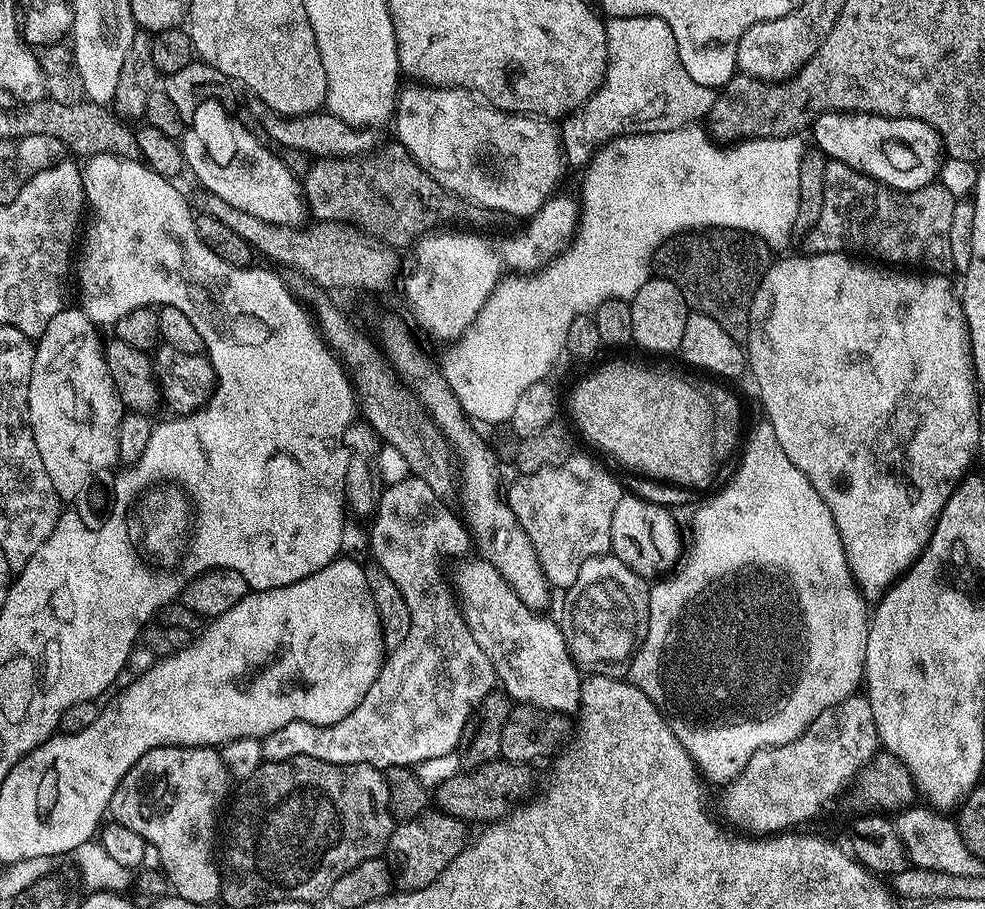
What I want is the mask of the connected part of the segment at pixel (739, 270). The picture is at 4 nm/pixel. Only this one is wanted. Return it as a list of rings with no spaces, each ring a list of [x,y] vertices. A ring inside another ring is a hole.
[[[698,228],[676,233],[668,240],[663,240],[652,256],[652,268],[657,277],[674,282],[688,303],[689,309],[714,318],[730,338],[741,342],[747,341],[750,326],[750,306],[760,280],[768,273],[774,260],[773,249],[753,232],[743,232],[740,228]]]

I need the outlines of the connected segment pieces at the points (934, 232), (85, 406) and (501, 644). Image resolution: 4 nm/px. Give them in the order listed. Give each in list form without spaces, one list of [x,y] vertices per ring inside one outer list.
[[[828,160],[826,163],[826,178],[824,179],[824,197],[822,198],[822,214],[818,218],[818,222],[814,226],[814,230],[810,230],[807,236],[803,237],[802,244],[805,244],[809,253],[815,254],[817,252],[842,252],[847,253],[848,248],[857,248],[860,253],[868,258],[879,258],[881,261],[887,262],[889,265],[900,263],[900,266],[912,266],[915,260],[920,260],[928,252],[928,247],[932,247],[932,268],[931,271],[936,274],[948,274],[953,271],[952,260],[950,254],[950,222],[954,215],[954,208],[957,201],[948,191],[944,189],[943,184],[933,182],[927,184],[925,188],[919,188],[913,192],[894,192],[891,188],[886,187],[885,184],[878,184],[869,176],[863,176],[862,173],[854,171],[853,168],[838,162],[837,160]]]
[[[65,306],[58,314],[54,314],[54,318],[50,318],[50,326],[46,326],[34,344],[36,353],[28,387],[28,425],[32,427],[38,454],[42,454],[42,466],[46,466],[46,474],[50,474],[50,482],[54,482],[54,490],[61,501],[65,505],[74,506],[75,511],[85,518],[91,517],[92,512],[92,504],[87,496],[88,487],[95,482],[99,472],[117,463],[120,454],[118,426],[125,414],[106,366],[102,336],[96,333],[88,316],[89,313],[79,307]]]
[[[476,558],[473,564],[461,570],[456,588],[470,634],[474,634],[474,642],[482,646],[482,654],[490,658],[499,687],[520,706],[540,708],[544,712],[579,713],[582,673],[572,661],[559,623],[555,619],[547,620],[537,609],[526,606],[526,602],[522,602],[522,598],[518,598],[515,590],[504,581],[502,574],[498,574],[495,566],[483,558]]]

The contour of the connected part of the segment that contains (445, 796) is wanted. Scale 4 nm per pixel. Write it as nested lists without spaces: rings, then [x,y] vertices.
[[[497,758],[476,771],[461,771],[459,776],[442,782],[434,790],[434,804],[441,812],[457,816],[460,820],[487,826],[512,815],[513,811],[529,799],[532,792],[532,771],[526,764],[509,764]]]

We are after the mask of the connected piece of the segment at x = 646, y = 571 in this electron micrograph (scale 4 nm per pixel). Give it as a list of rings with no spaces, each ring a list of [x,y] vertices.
[[[621,495],[614,509],[614,522],[610,522],[611,555],[626,562],[630,570],[645,578],[667,573],[675,569],[682,555],[682,540],[680,544],[680,532],[675,526],[675,520],[662,505],[652,500],[643,500],[640,496]]]

